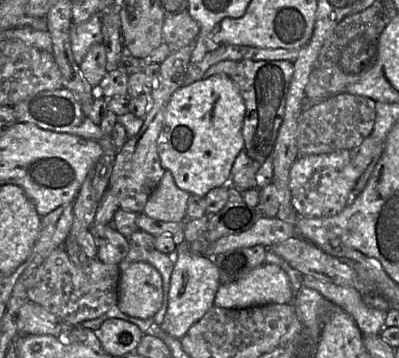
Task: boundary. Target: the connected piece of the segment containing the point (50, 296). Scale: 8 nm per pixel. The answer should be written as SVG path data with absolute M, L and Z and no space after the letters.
M61 246L52 251L37 269L33 285L28 289L28 298L29 301L54 314L66 325L82 326L83 321L96 319L117 305L120 273L119 265L105 264L97 258L86 267L78 267L69 259L64 246Z

